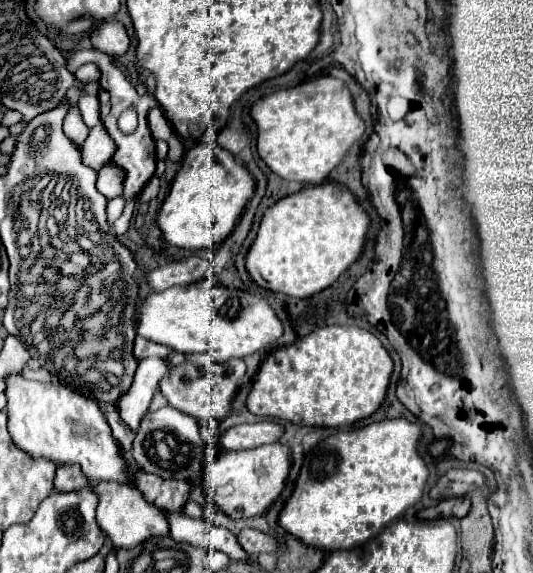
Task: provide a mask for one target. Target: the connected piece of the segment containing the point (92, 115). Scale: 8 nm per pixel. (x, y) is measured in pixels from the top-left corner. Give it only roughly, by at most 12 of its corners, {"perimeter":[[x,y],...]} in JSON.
{"perimeter":[[79,85],[79,109],[87,127],[99,123],[99,99]]}

